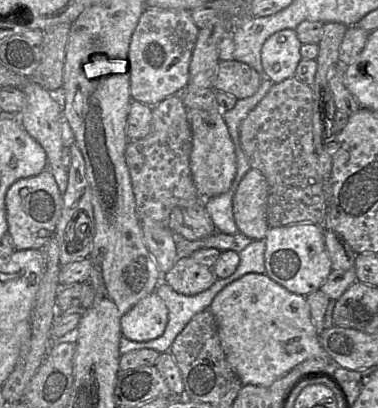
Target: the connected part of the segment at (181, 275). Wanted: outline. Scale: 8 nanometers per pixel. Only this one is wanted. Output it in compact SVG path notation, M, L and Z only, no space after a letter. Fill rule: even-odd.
M180 255L173 267L161 275L161 280L175 292L185 296L197 295L207 290L216 279L213 269L186 255Z

